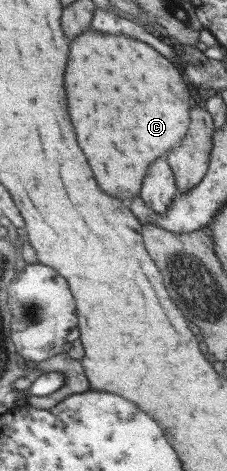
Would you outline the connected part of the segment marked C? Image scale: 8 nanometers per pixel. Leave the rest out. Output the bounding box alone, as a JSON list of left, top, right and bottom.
[66,29,192,203]

